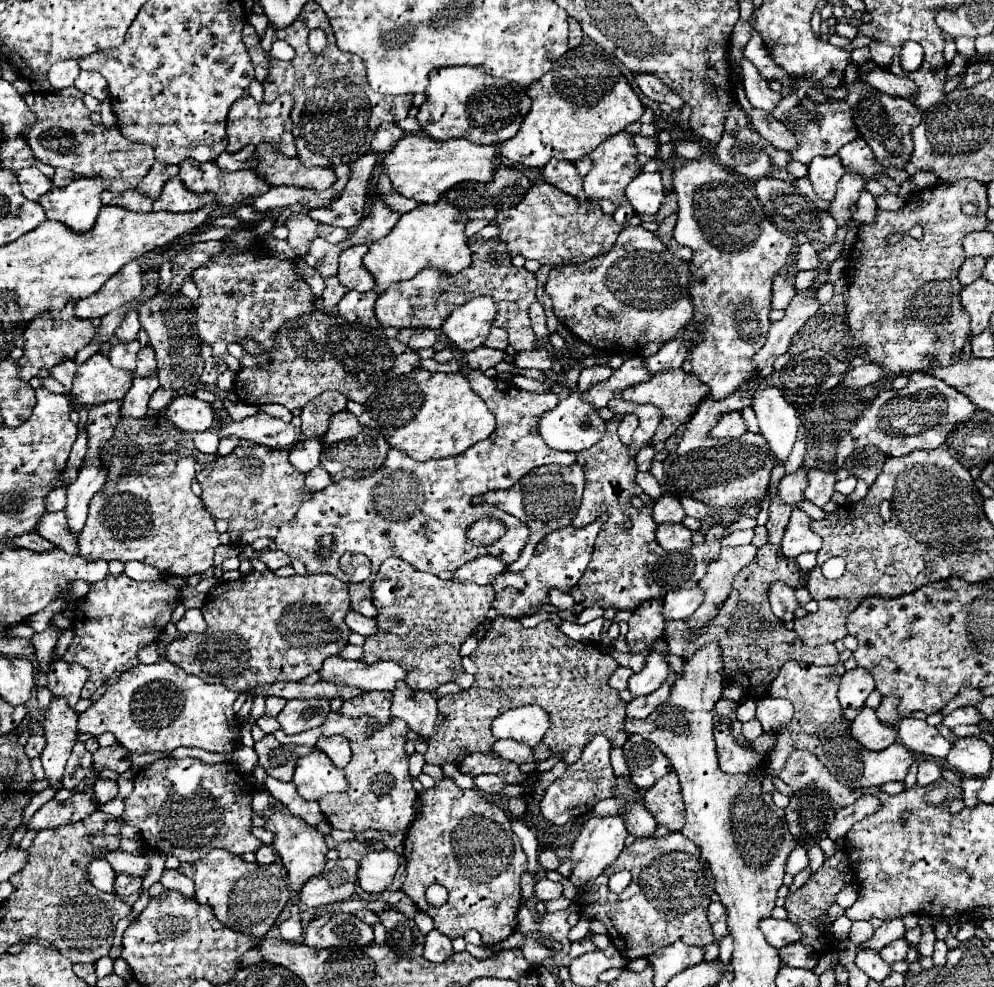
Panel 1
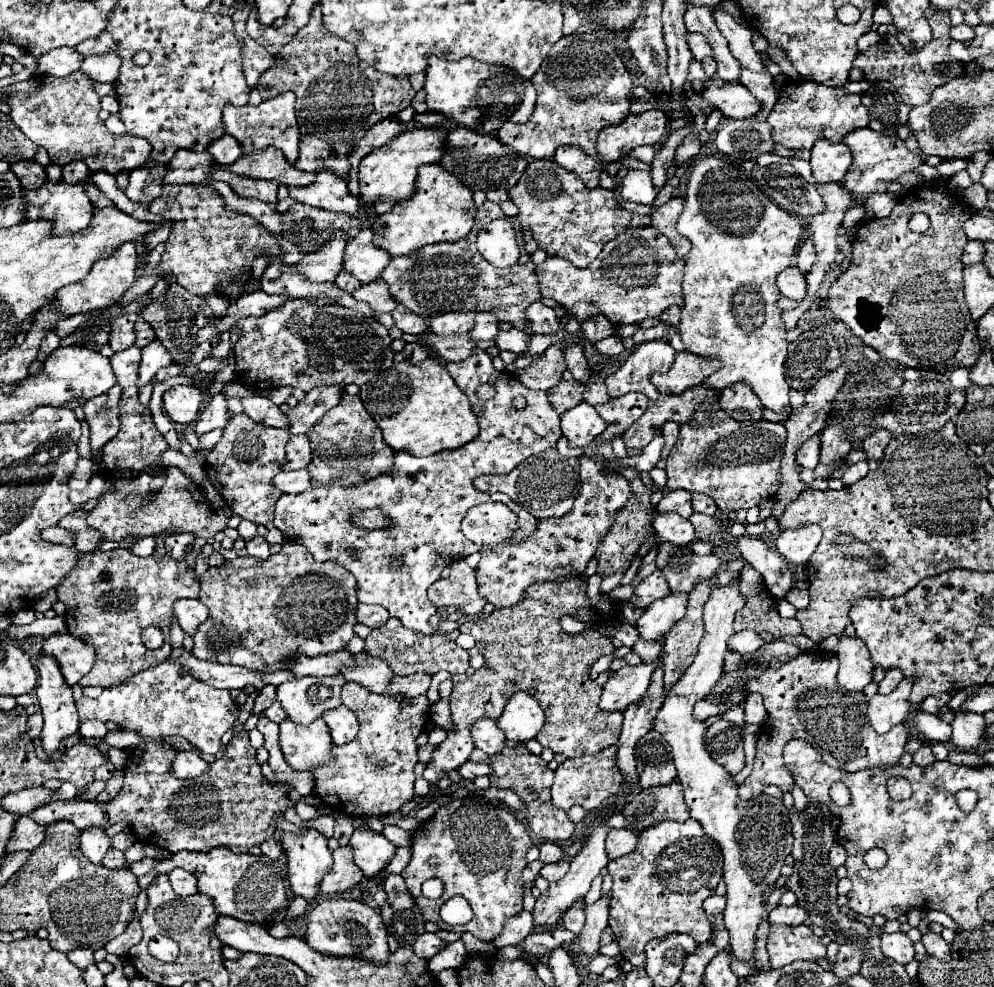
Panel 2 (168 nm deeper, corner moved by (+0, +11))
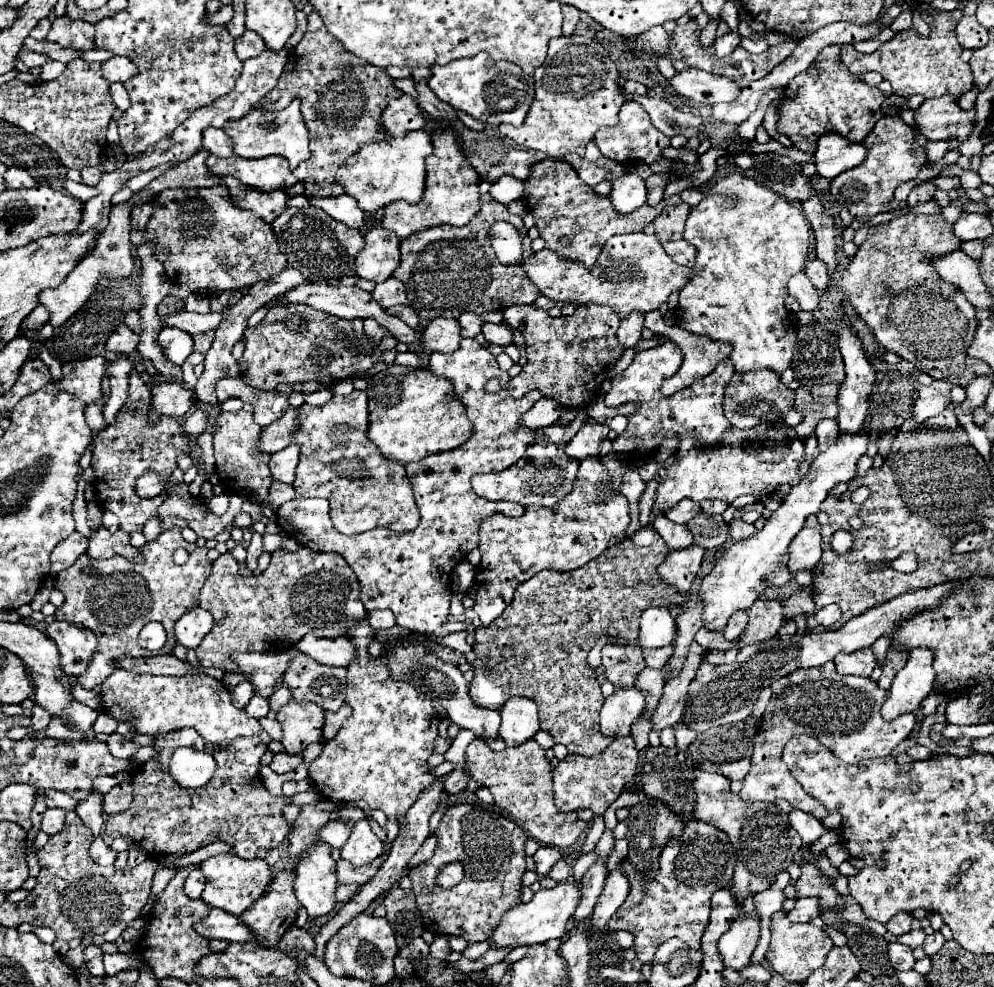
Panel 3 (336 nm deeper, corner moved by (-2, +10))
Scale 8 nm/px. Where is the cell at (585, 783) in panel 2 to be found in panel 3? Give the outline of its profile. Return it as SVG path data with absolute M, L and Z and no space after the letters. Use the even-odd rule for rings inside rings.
M631 735L617 737L597 757L585 757L585 755L569 753L553 769L555 805L561 811L591 809L595 815L603 815L607 811L607 807L621 795L621 791L633 781L633 777L637 775L637 765L639 765L639 753L635 749L635 741Z

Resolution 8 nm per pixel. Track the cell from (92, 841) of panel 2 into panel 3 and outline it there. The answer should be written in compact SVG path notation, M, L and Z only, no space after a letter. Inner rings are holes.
M91 791L91 795L87 799L81 799L77 803L77 809L75 809L75 813L83 819L83 823L93 831L93 837L99 837L101 835L101 829L103 829L101 803L103 803L101 793Z

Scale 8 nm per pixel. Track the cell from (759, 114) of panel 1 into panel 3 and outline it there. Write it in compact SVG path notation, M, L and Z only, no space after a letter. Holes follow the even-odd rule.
M687 67L683 71L677 71L673 77L667 79L669 85L683 97L689 97L699 103L729 103L739 97L741 89L737 85L721 75L707 73L695 67Z

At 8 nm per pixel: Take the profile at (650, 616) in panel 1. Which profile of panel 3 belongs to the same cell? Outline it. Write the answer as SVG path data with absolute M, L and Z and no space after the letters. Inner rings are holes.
M689 545L689 549L681 549L681 551L671 551L665 563L657 571L665 583L673 585L679 591L689 591L701 567L703 553L705 549L701 549L699 545Z

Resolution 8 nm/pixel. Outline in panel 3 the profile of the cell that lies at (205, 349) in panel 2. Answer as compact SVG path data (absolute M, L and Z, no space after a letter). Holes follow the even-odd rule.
M197 333L197 335L193 335L193 339L195 339L195 351L207 353L211 343L213 343L213 335L215 333Z

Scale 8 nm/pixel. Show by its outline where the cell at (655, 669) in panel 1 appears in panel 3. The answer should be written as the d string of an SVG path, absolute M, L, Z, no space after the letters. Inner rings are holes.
M615 689L601 709L601 733L607 737L629 735L631 725L643 715L645 697L639 689Z

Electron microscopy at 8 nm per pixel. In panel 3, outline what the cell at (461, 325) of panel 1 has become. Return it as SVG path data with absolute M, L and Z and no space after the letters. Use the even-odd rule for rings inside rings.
M437 317L437 319L431 319L429 325L425 327L419 345L421 345L421 351L425 355L433 355L433 353L457 351L459 341L461 341L461 333L459 333L457 321Z

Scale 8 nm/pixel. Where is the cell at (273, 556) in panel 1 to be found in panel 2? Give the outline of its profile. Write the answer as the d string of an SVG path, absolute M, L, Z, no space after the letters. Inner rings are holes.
M255 536L255 538L251 538L251 540L247 540L247 552L251 554L251 556L255 556L255 558L261 558L261 560L265 560L265 558L269 558L269 542L263 538L263 536Z

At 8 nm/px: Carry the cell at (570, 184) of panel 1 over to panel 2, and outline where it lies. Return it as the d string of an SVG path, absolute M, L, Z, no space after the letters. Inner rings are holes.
M575 146L557 148L553 160L555 160L561 168L567 168L569 172L575 172L575 174L583 180L583 184L585 184L587 188L599 186L601 166L599 166L599 162L595 162L591 156L587 156L581 148L575 148Z

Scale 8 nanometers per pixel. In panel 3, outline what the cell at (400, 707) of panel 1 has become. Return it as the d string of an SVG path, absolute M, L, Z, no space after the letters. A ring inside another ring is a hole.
M307 633L301 637L295 649L311 655L323 665L347 667L353 659L353 645L347 637L317 637L313 633Z

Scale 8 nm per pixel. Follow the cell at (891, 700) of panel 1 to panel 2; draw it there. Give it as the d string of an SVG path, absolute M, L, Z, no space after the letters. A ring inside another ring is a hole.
M897 668L889 670L889 672L885 674L885 678L883 678L883 682L879 684L879 694L891 694L891 692L899 686L901 680L903 680L903 674L901 674Z

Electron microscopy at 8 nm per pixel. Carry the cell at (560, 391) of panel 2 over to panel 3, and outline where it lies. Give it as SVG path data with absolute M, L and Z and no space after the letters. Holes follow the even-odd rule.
M541 397L523 417L521 417L521 425L525 425L527 429L539 429L539 427L549 427L555 425L555 421L559 419L561 413L561 405L555 399L545 399Z

